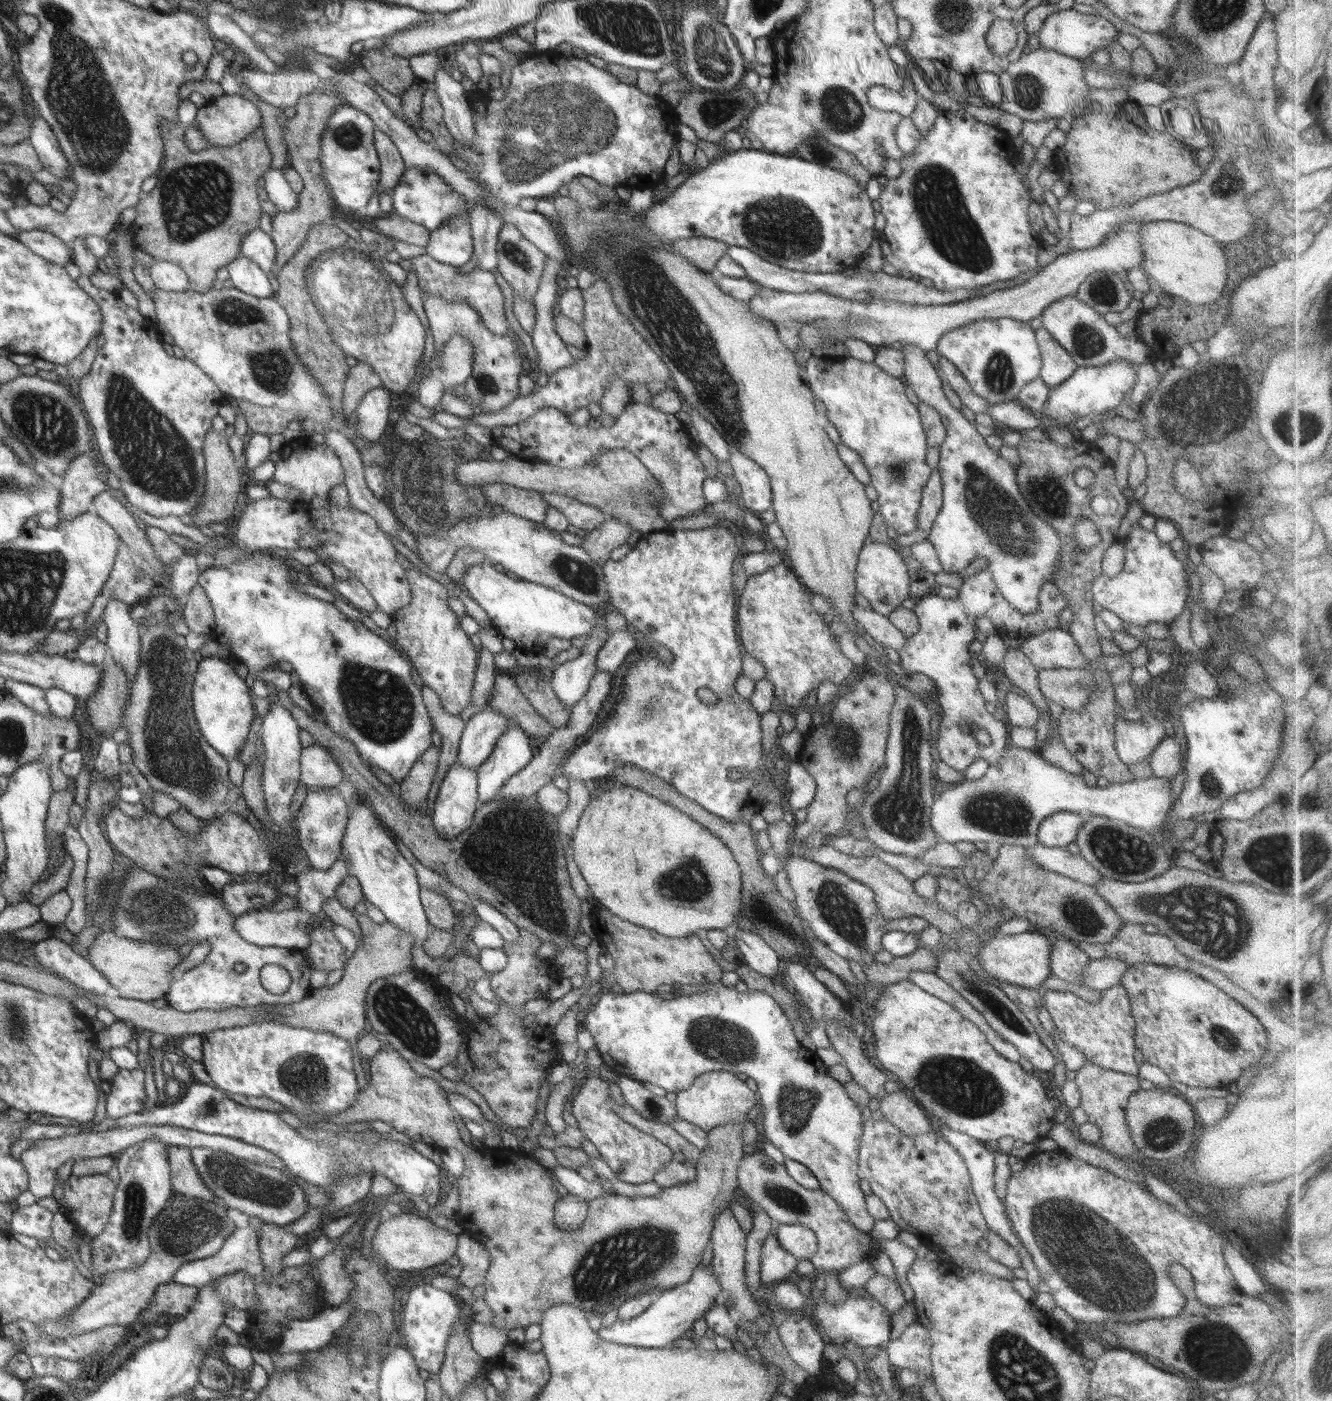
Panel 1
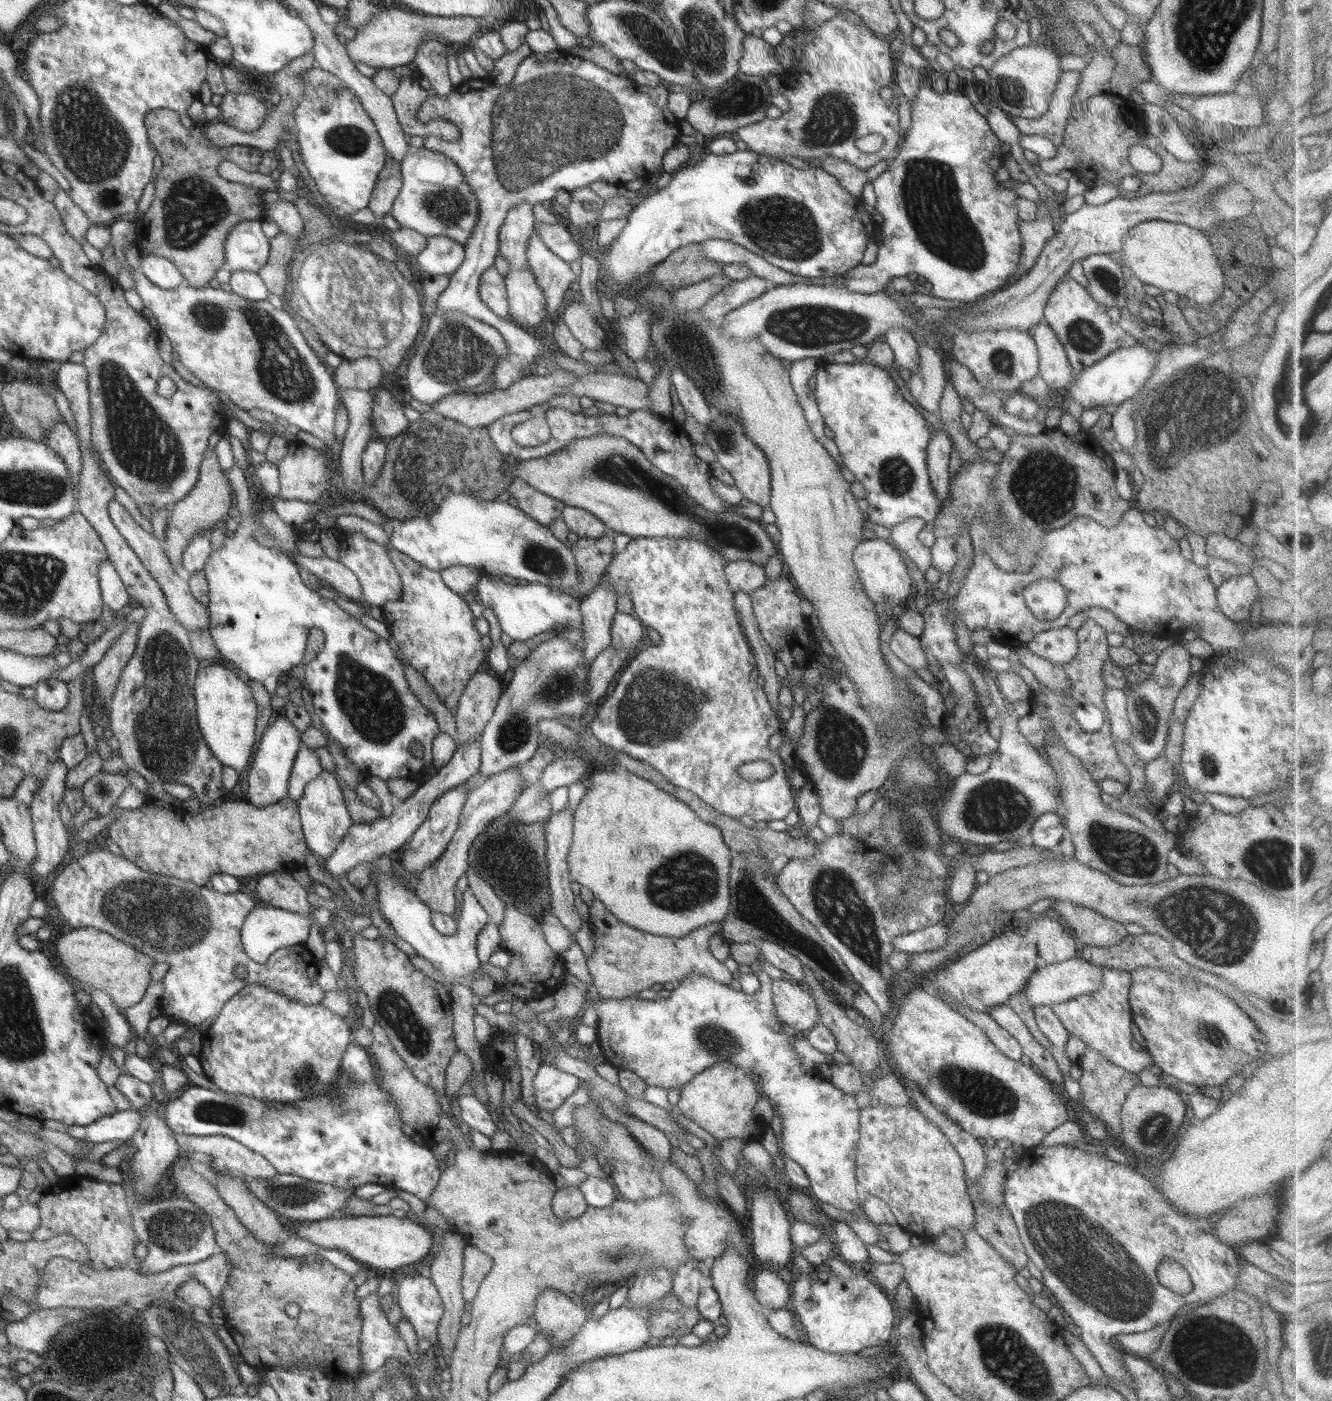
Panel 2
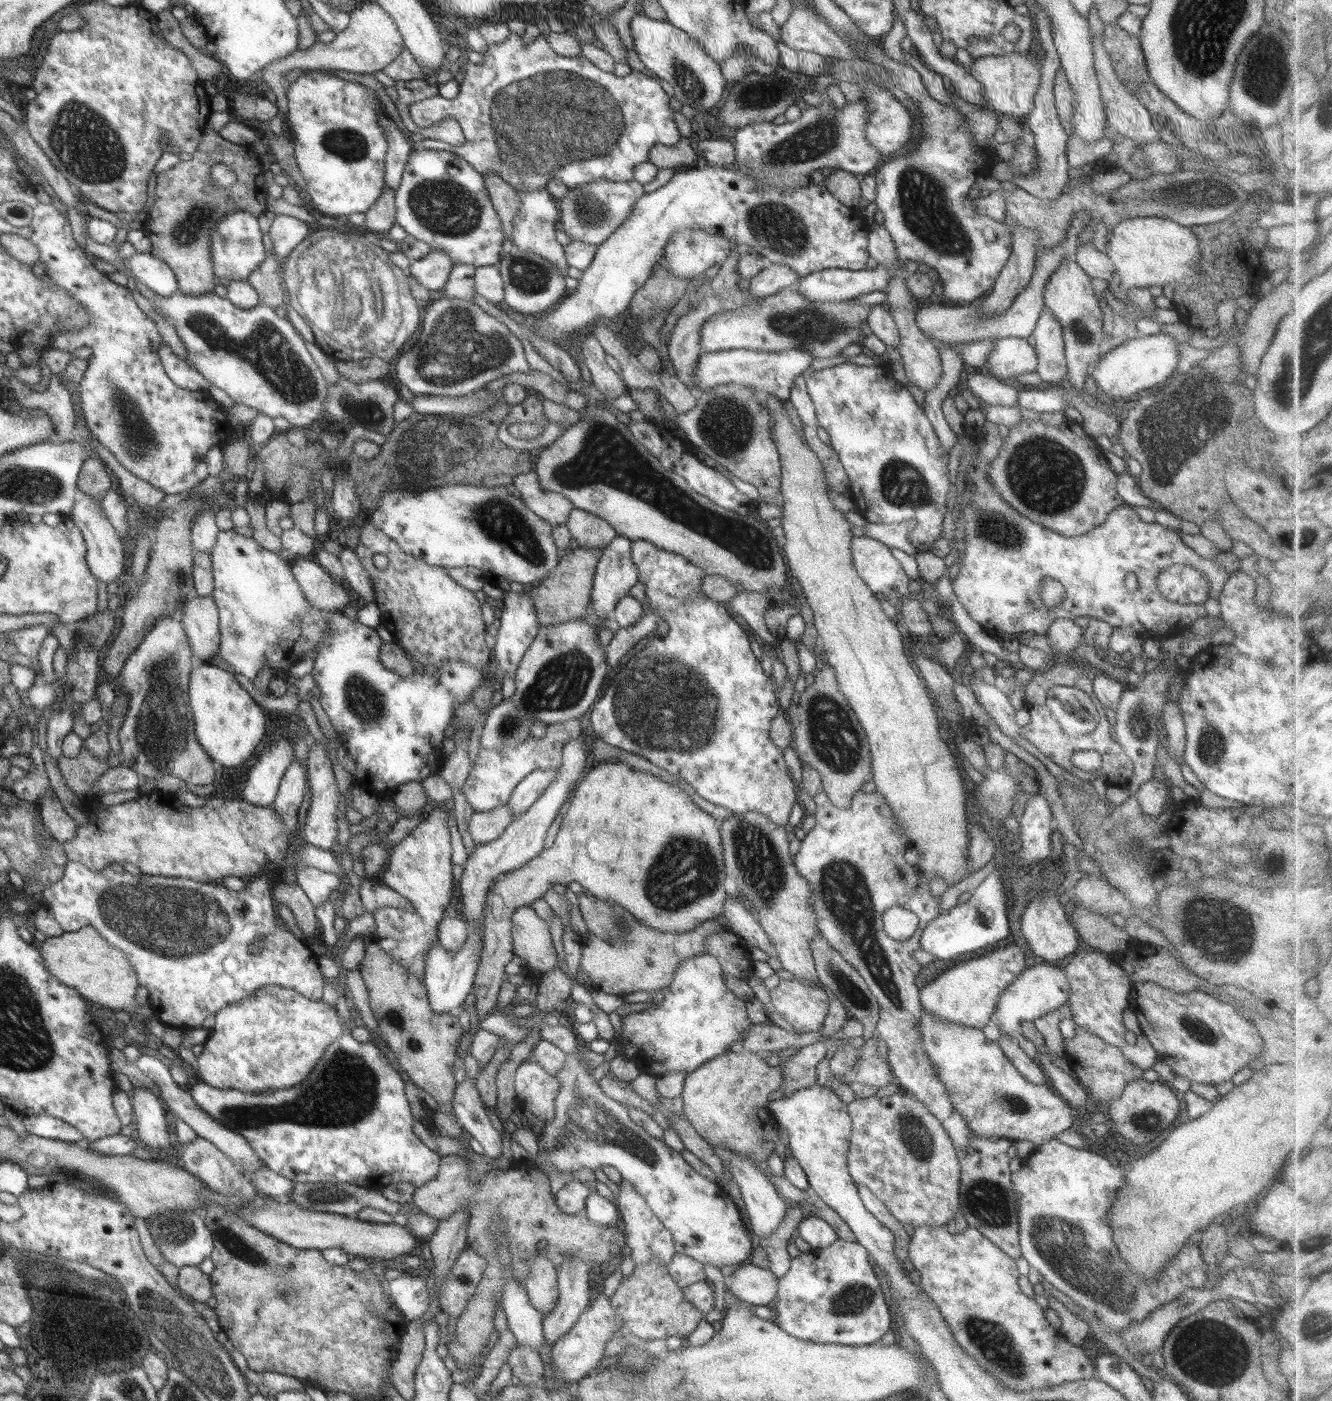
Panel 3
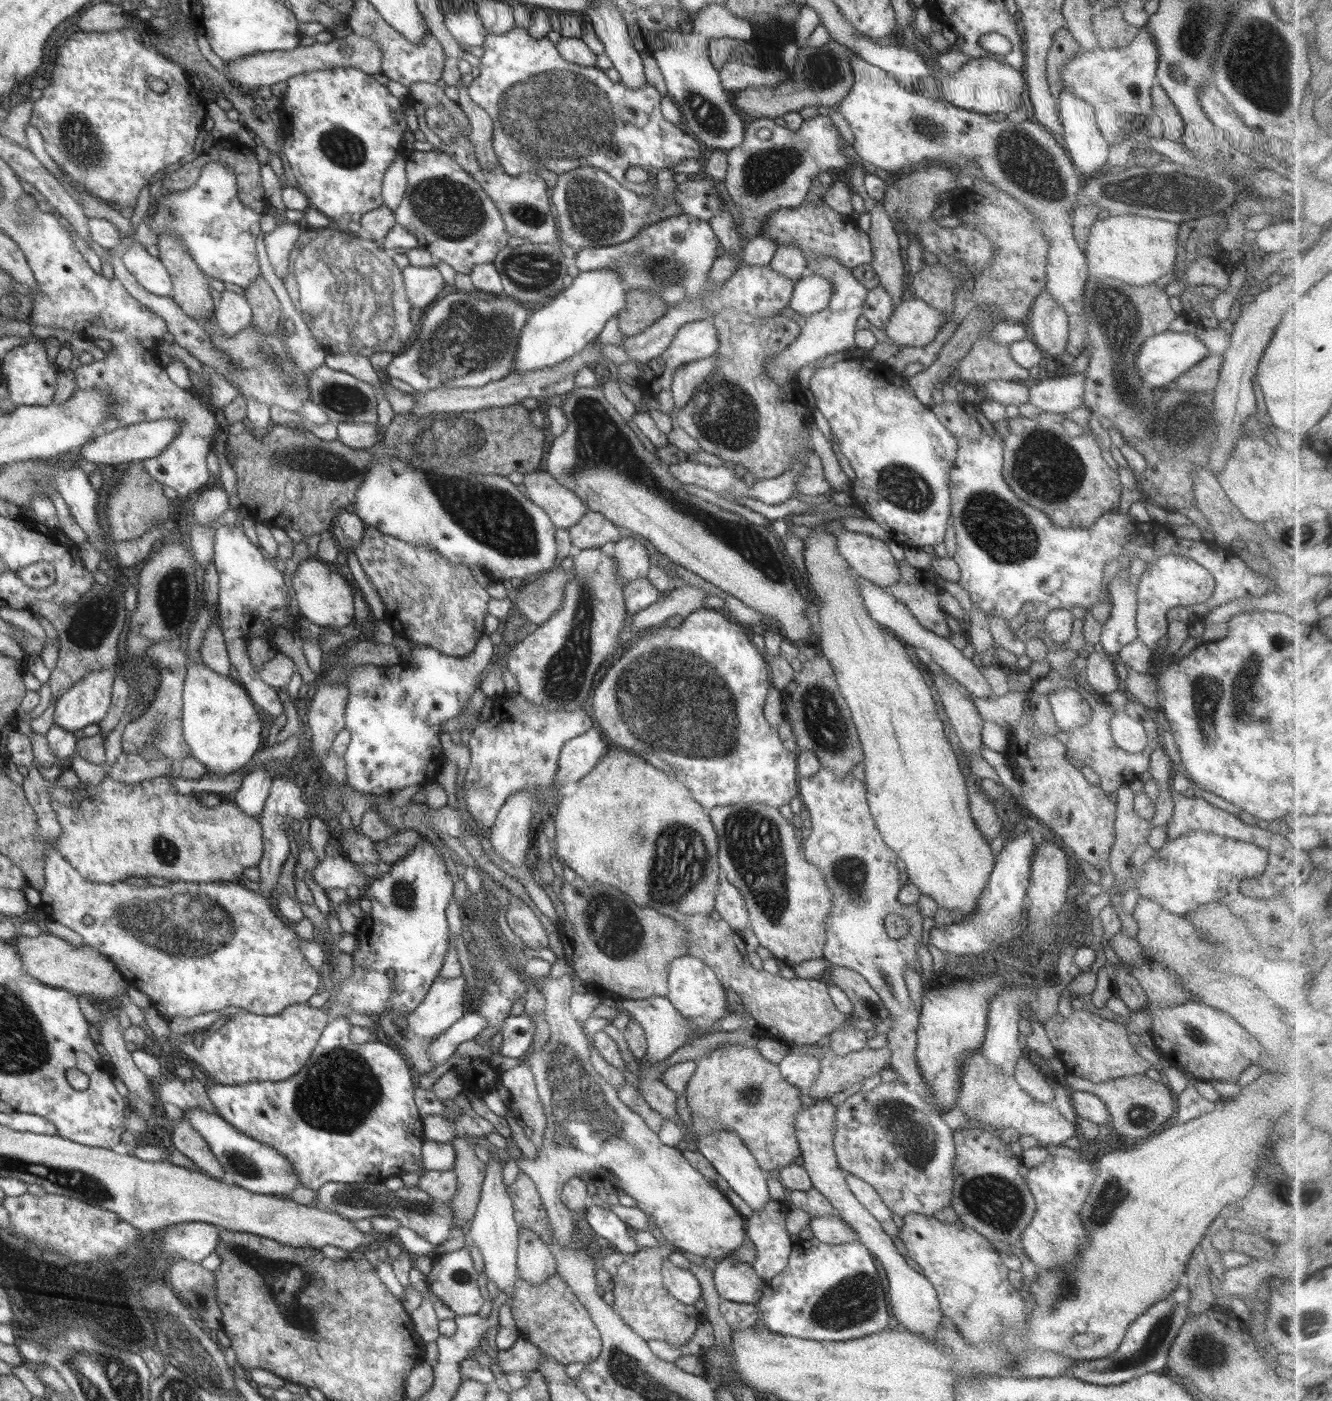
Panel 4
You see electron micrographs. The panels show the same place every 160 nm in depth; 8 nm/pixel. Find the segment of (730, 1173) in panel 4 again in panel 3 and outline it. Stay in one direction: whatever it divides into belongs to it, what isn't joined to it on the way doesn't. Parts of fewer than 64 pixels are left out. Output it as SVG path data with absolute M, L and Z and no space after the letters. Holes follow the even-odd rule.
M740 1155L727 1160L727 1158L719 1158L734 1175L733 1181L738 1184L741 1195L744 1200L744 1206L746 1206L746 1212L748 1212L748 1218L750 1218L750 1230L756 1238L765 1238L773 1232L777 1231L781 1221L786 1216L788 1206L790 1205L783 1197L778 1194L772 1182L754 1163L754 1159Z

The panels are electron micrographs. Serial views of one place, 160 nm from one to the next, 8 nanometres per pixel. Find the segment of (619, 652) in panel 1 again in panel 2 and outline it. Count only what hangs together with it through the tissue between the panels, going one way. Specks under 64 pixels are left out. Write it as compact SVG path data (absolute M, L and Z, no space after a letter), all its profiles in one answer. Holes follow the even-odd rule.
M617 612L611 624L611 646L638 650L640 641L646 635L645 626L631 614Z

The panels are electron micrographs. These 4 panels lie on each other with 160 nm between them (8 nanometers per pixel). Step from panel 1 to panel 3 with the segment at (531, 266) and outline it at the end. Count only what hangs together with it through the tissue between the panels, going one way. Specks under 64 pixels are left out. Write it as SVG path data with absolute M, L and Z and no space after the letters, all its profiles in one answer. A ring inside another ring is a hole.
M484 174L485 187L488 189L490 200L503 223L503 231L508 240L512 241L513 218L521 208L519 192L500 175Z

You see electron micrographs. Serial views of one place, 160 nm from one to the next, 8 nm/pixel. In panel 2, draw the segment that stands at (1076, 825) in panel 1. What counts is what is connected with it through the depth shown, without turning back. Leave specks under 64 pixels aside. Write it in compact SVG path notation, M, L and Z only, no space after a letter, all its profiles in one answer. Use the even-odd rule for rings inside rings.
M1045 812L1032 823L1032 842L1041 849L1058 851L1060 841L1067 835L1062 817L1057 812Z

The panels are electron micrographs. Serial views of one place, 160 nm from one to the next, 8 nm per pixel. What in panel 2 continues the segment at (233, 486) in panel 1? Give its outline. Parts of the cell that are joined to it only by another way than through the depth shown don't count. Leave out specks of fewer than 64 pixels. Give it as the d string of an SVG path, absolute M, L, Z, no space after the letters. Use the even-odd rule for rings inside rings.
M215 448L208 450L202 468L199 470L199 480L196 482L195 489L169 510L165 540L162 544L170 566L176 568L178 565L183 565L185 550L195 535L200 531L206 531L206 528L212 528L216 522L228 516L228 510L232 508L232 488L228 482L222 472L222 466L218 464Z

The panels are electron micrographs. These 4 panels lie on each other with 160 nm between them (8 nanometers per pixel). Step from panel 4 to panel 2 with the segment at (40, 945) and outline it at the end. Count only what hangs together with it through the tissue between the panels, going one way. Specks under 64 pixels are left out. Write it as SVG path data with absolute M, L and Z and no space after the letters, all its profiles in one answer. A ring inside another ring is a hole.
M90 928L72 930L69 934L60 936L55 946L58 960L64 966L63 973L71 981L85 991L106 991L118 1007L125 1009L138 1004L151 984L150 970L155 964L154 959L136 950L134 946L120 942L106 931Z

